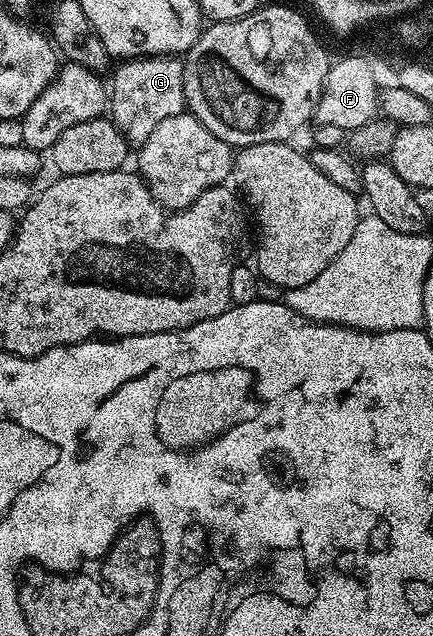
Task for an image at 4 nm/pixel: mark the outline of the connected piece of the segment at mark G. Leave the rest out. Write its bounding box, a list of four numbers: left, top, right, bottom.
[107,56,186,145]

